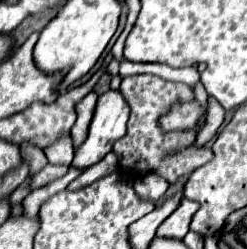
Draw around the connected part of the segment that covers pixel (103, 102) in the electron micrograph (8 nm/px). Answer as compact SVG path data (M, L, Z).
M107 90L99 96L93 120L89 126L87 140L75 150L73 166L89 168L103 160L107 152L111 152L113 144L125 136L129 120L129 104L125 104L125 96L121 90Z

